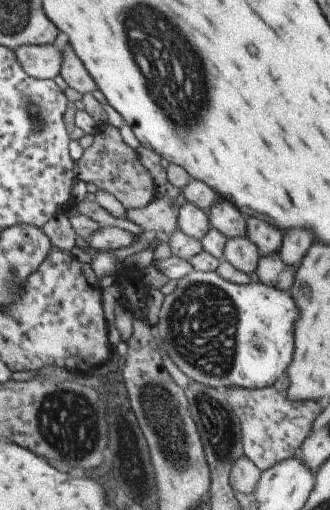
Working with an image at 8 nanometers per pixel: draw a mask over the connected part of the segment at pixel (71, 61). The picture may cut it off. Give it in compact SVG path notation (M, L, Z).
M69 42L64 48L64 64L61 72L63 80L71 87L83 94L93 93L99 89L99 84L85 66L83 59L76 54Z

